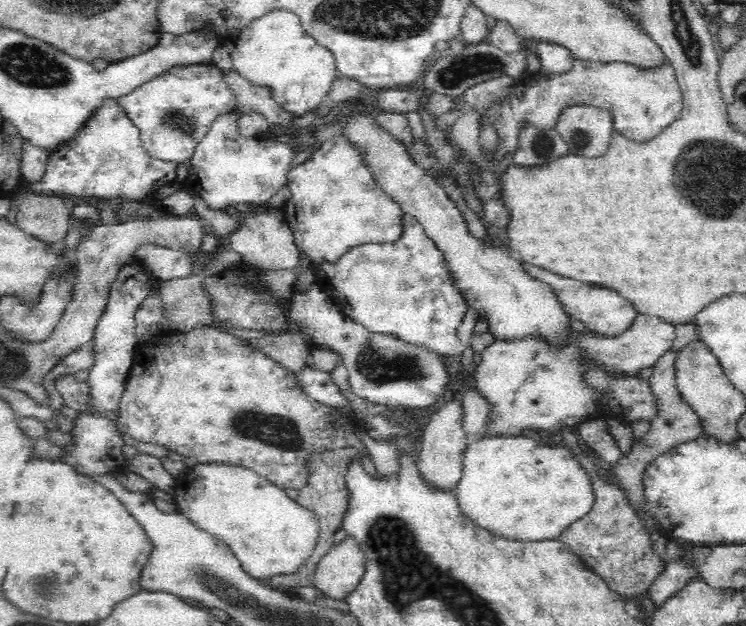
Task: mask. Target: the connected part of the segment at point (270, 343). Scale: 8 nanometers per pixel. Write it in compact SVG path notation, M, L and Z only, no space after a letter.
M290 330L280 334L266 333L263 338L258 339L256 342L247 340L244 340L244 342L278 361L293 374L300 374L306 366L312 364L306 339L302 337L302 333L296 331Z

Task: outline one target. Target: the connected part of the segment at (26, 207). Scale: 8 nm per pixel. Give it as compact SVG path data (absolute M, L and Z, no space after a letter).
M22 191L13 199L17 211L15 225L20 230L48 243L50 247L62 243L74 221L60 196Z

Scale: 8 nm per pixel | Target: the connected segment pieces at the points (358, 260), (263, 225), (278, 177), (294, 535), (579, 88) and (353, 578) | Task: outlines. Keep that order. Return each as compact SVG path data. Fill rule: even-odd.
M408 213L403 220L404 234L396 242L361 244L335 263L314 265L318 282L334 286L338 294L332 294L333 302L347 317L372 332L396 335L447 357L462 354L466 346L456 337L456 328L468 310L467 301L454 283L444 253L427 237L423 225Z
M281 208L271 211L255 209L243 216L240 228L230 236L230 248L239 252L241 263L262 270L292 270L300 266L300 250L294 242L292 230Z
M224 112L216 118L207 135L196 145L192 159L189 161L190 175L187 186L192 193L198 195L210 208L225 209L227 206L236 206L238 203L248 203L253 207L264 204L274 196L281 187L288 184L288 172L292 163L296 148L292 143L284 143L272 139L257 139L246 137L239 131L238 117L240 113Z
M199 462L183 473L177 486L180 490L173 494L173 500L180 502L179 510L184 506L183 515L198 528L225 542L240 560L242 568L256 580L273 579L277 575L296 572L315 549L319 537L319 522L314 512L300 506L284 493L284 489L278 488L251 468Z
M575 59L572 70L548 75L537 72L519 78L515 89L508 97L489 106L485 117L481 117L481 130L484 124L491 124L497 134L497 145L492 153L484 150L483 158L491 167L504 156L513 156L518 144L520 130L524 126L555 128L560 112L568 106L587 104L605 108L613 118L613 130L636 142L646 142L667 126L670 126L682 112L682 91L674 75L670 60L659 67L643 69L630 63Z
M347 536L320 559L314 573L314 587L325 596L344 601L363 577L365 562L364 551Z

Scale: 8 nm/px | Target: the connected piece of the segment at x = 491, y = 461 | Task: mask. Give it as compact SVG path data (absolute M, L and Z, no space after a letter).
M524 436L471 438L463 454L463 471L454 489L459 509L476 526L509 540L558 539L562 531L587 515L595 501L591 478L574 453L564 446L540 444Z

